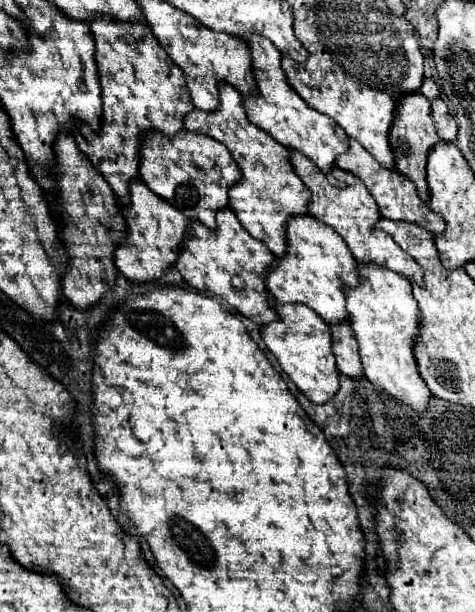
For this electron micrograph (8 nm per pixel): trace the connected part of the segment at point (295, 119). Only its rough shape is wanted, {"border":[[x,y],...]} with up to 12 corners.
{"border":[[247,41],[259,95],[247,119],[325,175],[349,135],[289,87],[281,53]]}

